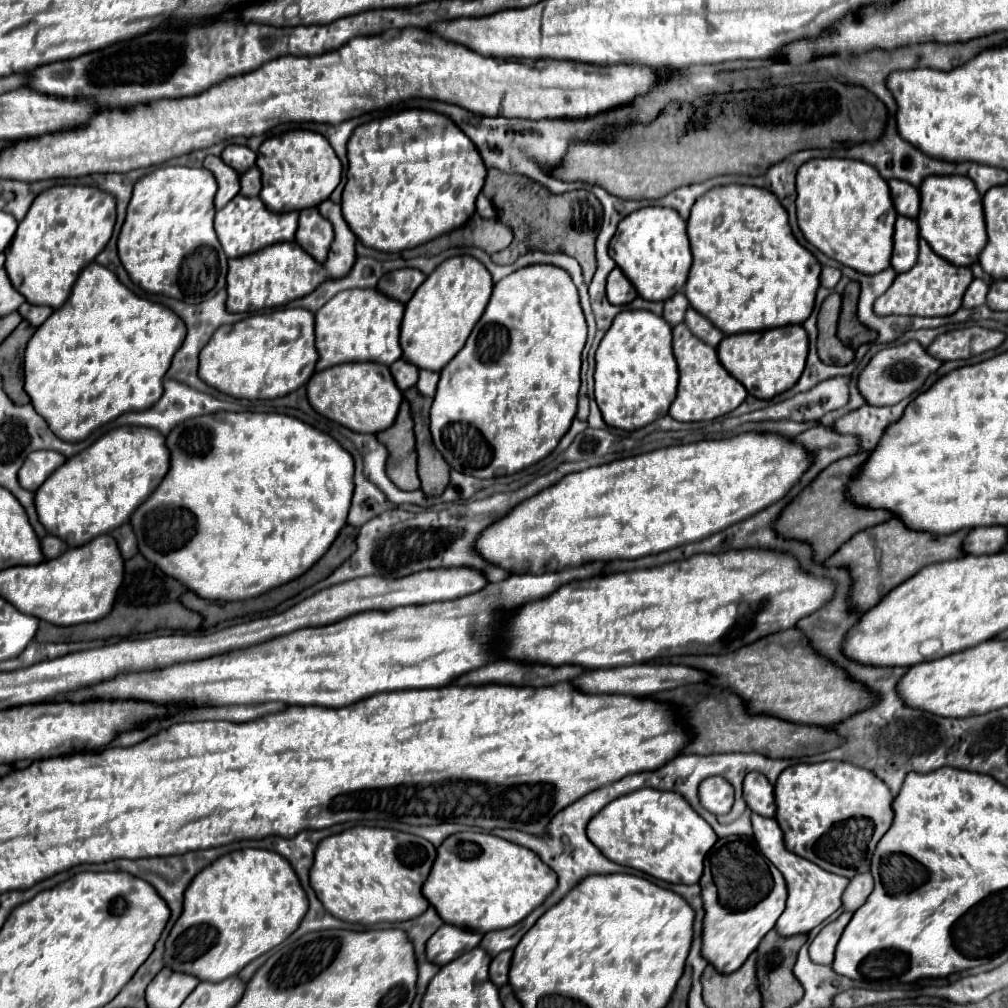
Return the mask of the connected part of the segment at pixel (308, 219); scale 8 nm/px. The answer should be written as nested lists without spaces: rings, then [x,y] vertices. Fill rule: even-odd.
[[[317,207],[301,209],[295,241],[317,261],[325,261],[333,241],[333,225],[319,215]]]

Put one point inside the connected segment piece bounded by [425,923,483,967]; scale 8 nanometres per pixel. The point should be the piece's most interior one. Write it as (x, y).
(449, 942)

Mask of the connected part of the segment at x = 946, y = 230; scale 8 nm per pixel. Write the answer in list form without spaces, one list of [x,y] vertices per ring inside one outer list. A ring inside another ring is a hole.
[[[931,175],[921,183],[919,193],[921,213],[917,223],[921,237],[939,257],[945,257],[949,263],[965,267],[973,265],[987,245],[981,195],[977,193],[973,181],[963,175]]]

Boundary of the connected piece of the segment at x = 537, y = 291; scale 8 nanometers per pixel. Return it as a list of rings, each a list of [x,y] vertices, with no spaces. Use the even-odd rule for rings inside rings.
[[[531,265],[499,281],[465,347],[441,371],[431,405],[429,429],[433,445],[451,469],[489,479],[513,475],[553,453],[577,411],[577,391],[581,383],[579,369],[585,339],[587,323],[569,273],[553,265]]]

